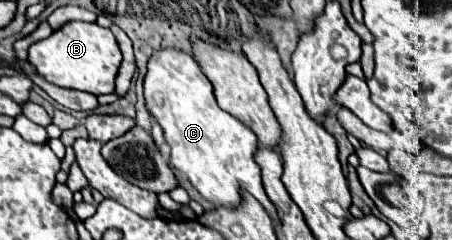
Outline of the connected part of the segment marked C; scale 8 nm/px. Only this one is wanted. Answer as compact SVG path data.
M158 50L148 62L144 76L146 110L162 126L164 138L172 150L172 166L180 170L190 184L214 206L238 208L242 192L252 194L276 218L276 208L262 186L262 170L254 156L260 148L256 134L216 104L214 88L196 60L180 50Z

